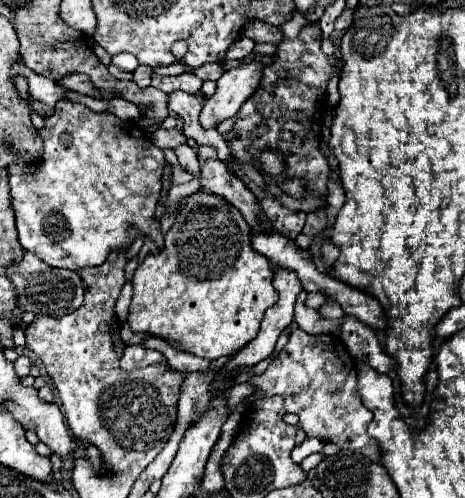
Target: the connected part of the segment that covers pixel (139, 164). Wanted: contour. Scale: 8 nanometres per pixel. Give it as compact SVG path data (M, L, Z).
M58 101L56 109L54 109L54 115L50 115L46 119L46 125L38 133L40 133L40 139L44 143L44 151L40 155L40 161L32 163L32 165L22 163L20 151L16 151L14 147L10 147L10 151L16 155L16 163L8 165L8 183L10 183L10 189L12 189L12 207L14 207L14 213L16 213L18 241L20 241L20 245L26 251L34 253L36 257L40 257L50 267L82 269L82 267L92 267L92 265L104 263L104 259L108 257L108 253L114 251L114 249L126 251L132 245L132 241L136 239L136 235L150 235L158 247L164 245L164 237L160 233L160 223L154 219L154 209L156 209L156 203L158 203L158 197L160 197L160 189L162 189L162 169L166 165L166 159L164 159L164 153L158 147L152 145L152 139L148 135L144 137L142 129L136 123L122 121L122 119L118 119L112 113L96 113L96 111L88 109L82 103Z

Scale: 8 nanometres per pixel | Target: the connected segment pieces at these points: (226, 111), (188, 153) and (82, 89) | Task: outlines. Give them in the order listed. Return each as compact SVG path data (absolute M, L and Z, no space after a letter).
M248 63L236 69L224 71L216 81L216 93L204 103L200 111L200 125L204 129L218 127L224 119L230 119L238 113L242 103L252 95L260 81L260 63Z
M182 143L182 145L174 147L174 153L176 153L180 165L186 171L190 171L192 175L200 173L200 163L198 163L198 157L196 157L196 149L192 149L188 143Z
M72 73L72 75L66 75L64 79L58 81L58 85L64 87L64 89L70 89L70 91L88 95L88 97L96 97L96 95L98 95L94 83L92 83L92 81L88 79L88 75L84 75L84 73Z

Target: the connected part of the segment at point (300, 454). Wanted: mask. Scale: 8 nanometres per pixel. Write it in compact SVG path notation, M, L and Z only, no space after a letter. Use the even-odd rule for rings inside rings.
M306 437L304 439L304 443L300 443L298 447L294 447L292 449L292 461L294 463L302 463L302 459L306 459L308 455L312 455L312 453L318 453L320 449L322 449L322 445L324 445L326 441L322 441L322 439L314 439L314 437Z

